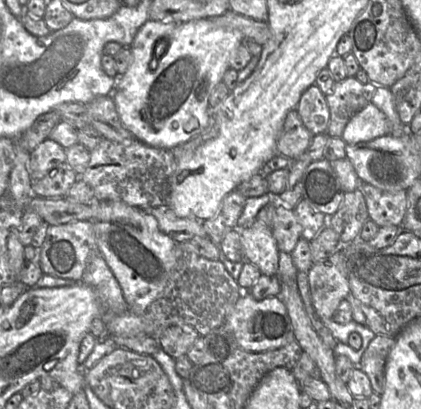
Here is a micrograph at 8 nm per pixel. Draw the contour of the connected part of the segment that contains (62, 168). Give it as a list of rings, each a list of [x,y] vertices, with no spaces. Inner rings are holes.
[[[63,163],[42,179],[32,182],[32,194],[42,198],[64,198],[78,178],[77,172]]]

